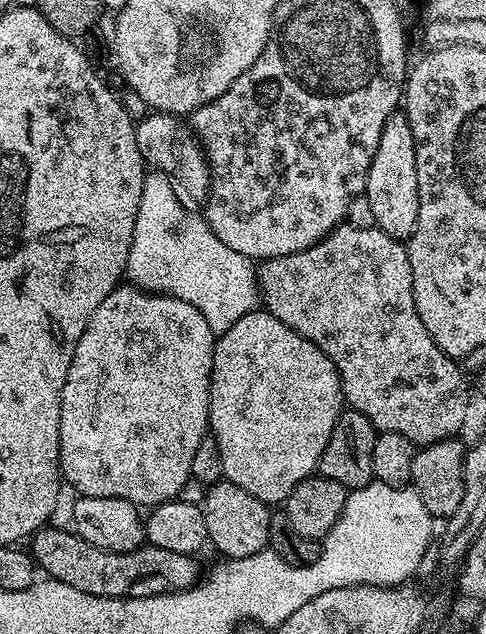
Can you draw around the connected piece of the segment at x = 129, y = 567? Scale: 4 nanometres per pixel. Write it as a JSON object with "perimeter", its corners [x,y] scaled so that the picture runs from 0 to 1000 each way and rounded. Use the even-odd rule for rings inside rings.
{"perimeter":[[[95,831],[78,834],[64,849],[64,877],[74,896],[84,897],[95,912],[138,920],[138,926],[154,926],[154,932],[171,932],[179,938],[198,942],[317,942],[329,935],[366,935],[389,929],[405,921],[416,909],[418,897],[405,893],[405,879],[387,872],[362,872],[360,869],[335,869],[335,863],[319,863],[311,858],[296,858],[278,869],[259,872],[230,872],[218,866],[195,863],[179,856],[171,849],[160,847],[156,839],[134,834],[109,834]]]}

